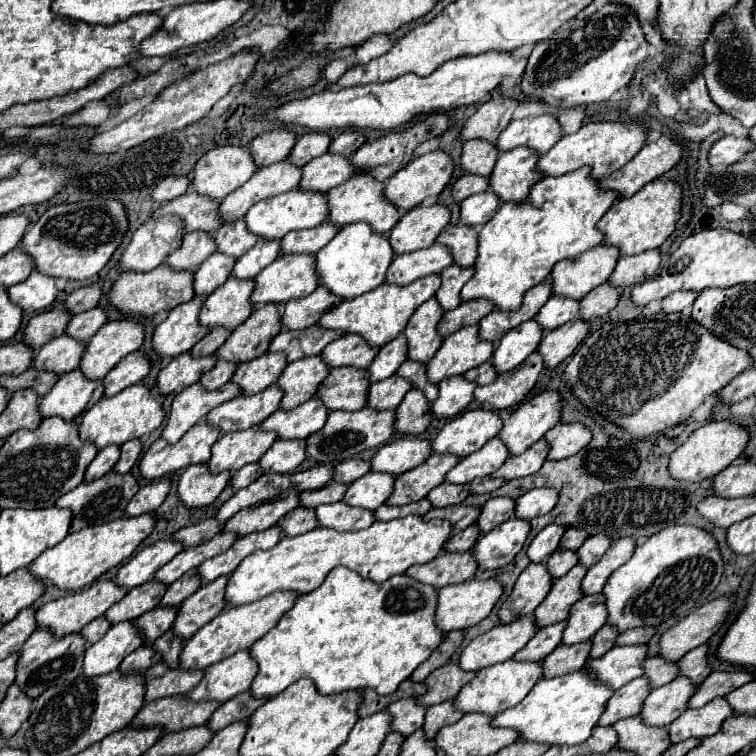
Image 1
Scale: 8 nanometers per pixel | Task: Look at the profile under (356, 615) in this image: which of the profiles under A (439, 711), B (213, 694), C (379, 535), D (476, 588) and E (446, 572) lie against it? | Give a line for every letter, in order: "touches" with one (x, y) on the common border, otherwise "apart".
A: apart
B: touches (256, 668)
C: touches (354, 572)
D: touches (434, 613)
E: touches (420, 582)

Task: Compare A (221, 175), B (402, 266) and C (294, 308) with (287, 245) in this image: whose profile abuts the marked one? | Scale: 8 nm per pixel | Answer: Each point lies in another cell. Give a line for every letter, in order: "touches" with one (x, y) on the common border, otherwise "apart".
A: apart
B: apart
C: apart

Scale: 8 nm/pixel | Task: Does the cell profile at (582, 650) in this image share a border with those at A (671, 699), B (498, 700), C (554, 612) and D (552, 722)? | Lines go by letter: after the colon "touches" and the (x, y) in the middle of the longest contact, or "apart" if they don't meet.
A: apart
B: touches (541, 669)
C: apart
D: touches (562, 675)

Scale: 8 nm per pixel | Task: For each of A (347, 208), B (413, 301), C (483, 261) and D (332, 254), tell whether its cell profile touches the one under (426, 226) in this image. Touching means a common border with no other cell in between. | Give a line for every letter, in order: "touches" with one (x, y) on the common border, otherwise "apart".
A: touches (395, 224)
B: apart
C: apart
D: touches (390, 244)

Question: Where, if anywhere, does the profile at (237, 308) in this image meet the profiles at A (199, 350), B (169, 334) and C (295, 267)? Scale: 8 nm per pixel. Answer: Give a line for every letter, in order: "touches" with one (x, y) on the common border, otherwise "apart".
A: touches (221, 327)
B: touches (198, 317)
C: touches (250, 295)

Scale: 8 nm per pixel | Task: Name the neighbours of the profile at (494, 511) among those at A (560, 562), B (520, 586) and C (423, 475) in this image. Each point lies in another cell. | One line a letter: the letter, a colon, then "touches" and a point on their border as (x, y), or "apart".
A: apart
B: apart
C: apart

